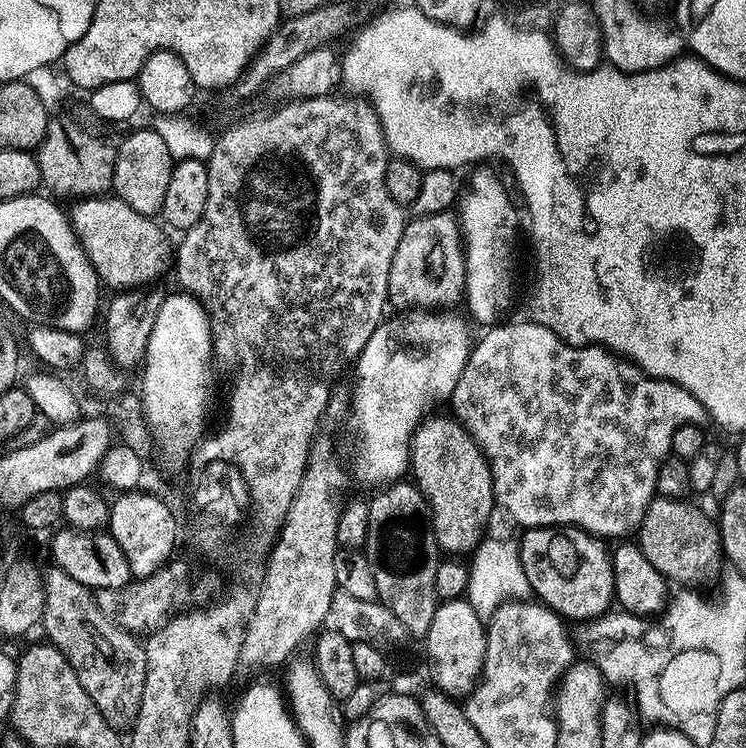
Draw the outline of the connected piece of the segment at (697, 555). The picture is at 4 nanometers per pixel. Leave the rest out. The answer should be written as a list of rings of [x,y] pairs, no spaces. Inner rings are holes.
[[[662,495],[653,498],[638,529],[640,549],[646,554],[650,566],[673,585],[712,584],[716,579],[717,583],[722,576],[720,567],[726,564],[717,521],[713,517],[711,520],[698,505],[688,502],[684,498],[671,500]]]

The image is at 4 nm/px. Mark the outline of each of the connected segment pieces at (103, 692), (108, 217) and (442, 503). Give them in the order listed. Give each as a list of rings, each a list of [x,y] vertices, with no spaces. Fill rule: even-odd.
[[[49,567],[44,576],[44,619],[42,629],[47,643],[53,644],[70,662],[74,674],[78,674],[78,682],[82,682],[82,690],[90,694],[90,698],[98,706],[102,718],[114,729],[128,730],[138,718],[138,710],[142,702],[142,690],[146,686],[146,654],[144,644],[132,636],[122,626],[110,622],[102,610],[98,610],[93,589],[82,586],[82,582],[74,582],[70,574],[61,568]]]
[[[112,194],[84,198],[71,207],[72,229],[76,231],[80,245],[107,287],[109,284],[112,290],[140,290],[155,285],[152,283],[167,268],[169,271],[174,260],[174,248],[168,245],[169,233],[153,217],[130,210],[126,202]]]
[[[448,414],[436,415],[429,415],[412,435],[410,476],[428,502],[432,529],[441,553],[468,554],[479,549],[485,539],[484,527],[496,504],[492,471],[480,447],[460,421]]]

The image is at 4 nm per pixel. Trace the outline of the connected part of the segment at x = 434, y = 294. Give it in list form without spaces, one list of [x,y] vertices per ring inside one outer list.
[[[451,211],[442,214],[430,214],[409,219],[402,230],[402,238],[398,242],[398,250],[394,250],[394,258],[390,262],[390,282],[388,283],[388,304],[396,310],[452,310],[456,303],[464,300],[464,245],[460,231],[459,219]]]

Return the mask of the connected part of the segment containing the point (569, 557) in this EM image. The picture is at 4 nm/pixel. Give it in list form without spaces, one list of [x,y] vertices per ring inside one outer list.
[[[571,526],[529,528],[523,534],[525,536],[518,540],[520,569],[526,574],[529,589],[541,605],[547,606],[561,618],[569,616],[572,622],[594,620],[613,607],[616,594],[614,570],[612,569],[612,557],[609,549],[604,549],[603,539],[593,536],[591,532],[585,532],[582,528]]]

